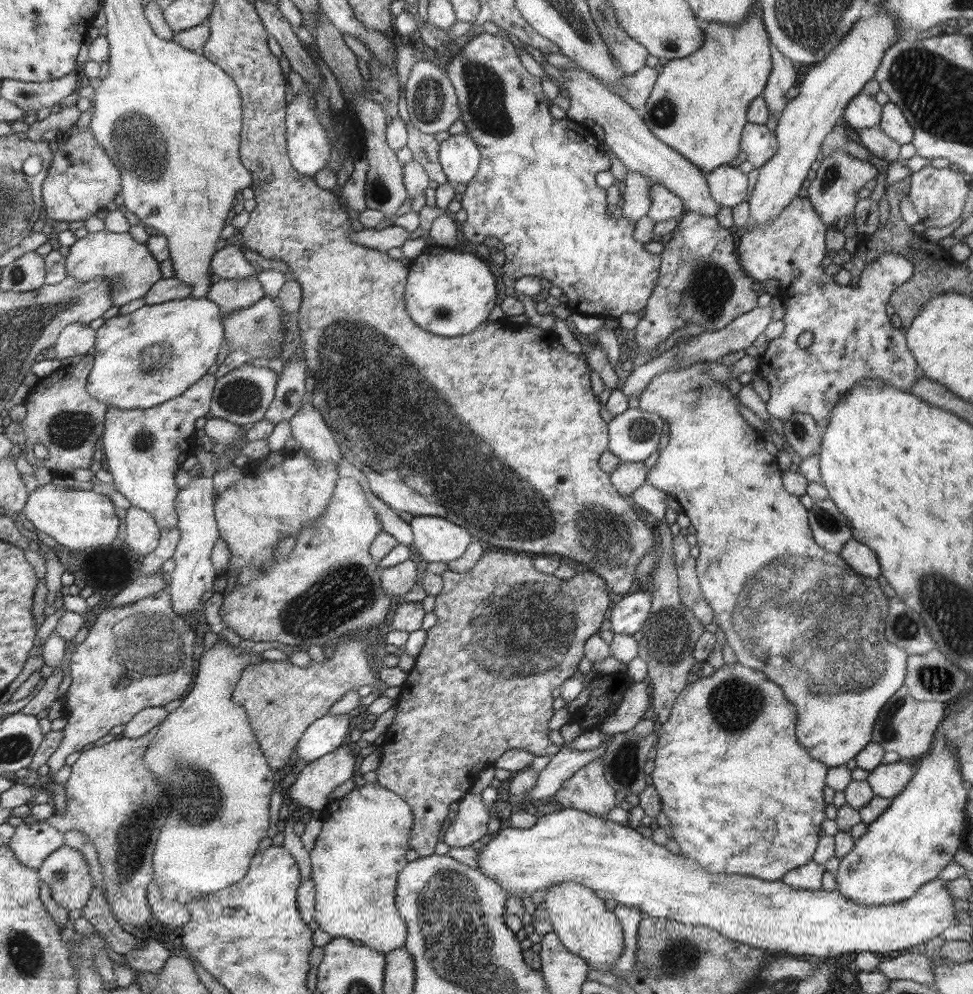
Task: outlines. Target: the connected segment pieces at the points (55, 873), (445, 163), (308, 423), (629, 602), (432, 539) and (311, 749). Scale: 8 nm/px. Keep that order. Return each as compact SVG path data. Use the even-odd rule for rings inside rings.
M64 845L46 860L40 872L43 882L52 888L52 896L68 911L84 910L93 897L93 866L81 850Z
M468 133L450 135L440 143L439 160L447 180L453 184L468 184L480 168L478 142Z
M304 403L289 423L292 438L297 440L302 449L307 450L311 459L333 462L339 466L343 457L341 447L320 409L312 403Z
M635 591L634 594L617 598L610 611L612 632L616 634L634 635L645 627L653 608L653 594L649 591Z
M436 516L414 517L409 524L413 531L413 546L428 563L444 562L448 564L458 561L465 555L470 544L476 540L464 527L457 526L456 523L449 522L448 519Z
M347 714L326 715L314 721L302 735L298 756L306 762L317 761L344 744L350 732L350 716Z

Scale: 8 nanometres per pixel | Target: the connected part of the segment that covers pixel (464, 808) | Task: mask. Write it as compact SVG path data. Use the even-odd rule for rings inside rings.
M466 793L458 803L455 819L448 824L443 841L450 847L470 847L473 842L488 834L489 809L481 794Z

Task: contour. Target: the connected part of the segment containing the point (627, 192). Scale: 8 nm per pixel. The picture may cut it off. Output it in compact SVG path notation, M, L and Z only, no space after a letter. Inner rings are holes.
M629 172L625 177L623 193L622 216L636 222L643 216L647 216L650 210L649 184L652 183L646 176L639 172Z

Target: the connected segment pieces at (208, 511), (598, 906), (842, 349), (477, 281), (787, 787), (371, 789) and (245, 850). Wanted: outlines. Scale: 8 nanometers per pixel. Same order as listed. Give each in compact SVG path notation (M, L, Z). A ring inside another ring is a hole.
M202 452L193 458L192 464L199 475L193 478L186 488L177 496L178 528L181 538L178 542L174 561L176 568L171 574L172 580L167 591L173 594L173 606L175 612L196 612L203 616L204 603L202 596L213 588L216 580L216 570L210 562L210 552L218 540L218 522L214 520L214 456L211 453Z
M567 880L553 888L547 888L542 903L548 910L548 919L553 931L562 944L572 954L583 958L589 964L590 970L609 972L615 967L624 952L622 925L616 915L606 909L604 901L590 887Z
M795 198L783 210L781 216L757 228L746 230L741 240L737 242L737 255L741 258L747 275L752 275L761 283L772 279L780 282L779 297L785 305L783 316L785 329L780 338L771 340L758 363L758 373L768 382L770 388L767 411L777 424L792 418L795 414L809 414L814 417L815 423L820 428L825 428L830 424L833 411L843 400L843 396L863 380L867 378L883 380L888 386L910 393L913 384L919 380L919 375L922 375L917 359L908 347L908 336L901 328L894 328L886 312L888 298L898 286L902 286L912 278L914 265L901 254L884 252L861 274L861 287L840 286L834 282L834 278L826 282L826 274L820 264L824 256L826 229L828 228L821 215L812 206L809 198ZM804 332L812 332L813 342L807 348L800 348L796 340Z
M433 244L409 265L409 282L405 289L407 310L418 326L426 326L436 336L462 336L484 324L498 304L496 278L490 266L472 253L451 250Z
M738 662L731 665L725 664L712 675L700 677L690 686L686 686L681 696L677 698L676 704L673 705L673 714L669 721L657 728L657 754L653 759L655 769L651 777L654 780L653 785L661 796L661 811L667 814L671 822L670 827L674 833L674 840L680 846L680 854L699 862L703 869L711 873L752 875L754 878L775 881L784 877L789 870L808 864L816 852L820 830L822 830L820 824L826 820L825 794L822 792L825 792L824 788L827 787L824 786L824 780L827 780L826 774L829 774L828 766L815 759L799 742L796 731L797 706L788 700L783 688L761 670L754 670Z
M378 783L354 788L342 798L330 800L322 811L321 833L310 852L311 877L316 887L314 920L332 937L361 940L382 954L401 949L408 940L408 927L396 903L397 878L409 864L406 850L413 830L412 807L395 791Z
M220 638L201 656L194 688L180 707L163 720L155 740L143 754L147 767L154 772L154 776L162 778L162 782L166 782L166 790L174 794L174 808L162 828L153 856L153 883L159 886L164 900L174 906L184 904L186 910L192 899L218 892L241 881L249 872L260 840L264 840L268 832L270 796L276 780L253 733L248 712L232 699L244 669L261 660L261 656L251 657L241 647L235 648Z

